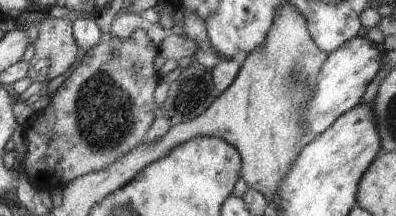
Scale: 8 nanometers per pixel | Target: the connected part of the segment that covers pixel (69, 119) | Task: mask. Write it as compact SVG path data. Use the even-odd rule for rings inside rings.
M139 27L123 39L113 33L103 33L99 43L86 51L71 75L50 96L43 113L35 115L35 123L26 131L28 155L22 169L37 189L62 189L78 177L103 171L141 143L155 118L160 116L154 99L155 87L160 82L159 73L152 66L156 55L158 46L149 39L146 27Z

